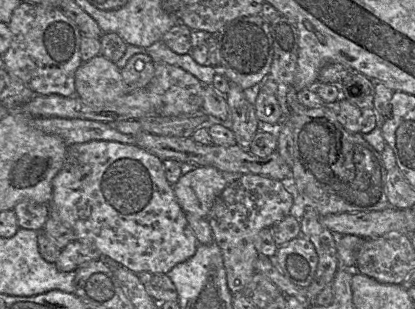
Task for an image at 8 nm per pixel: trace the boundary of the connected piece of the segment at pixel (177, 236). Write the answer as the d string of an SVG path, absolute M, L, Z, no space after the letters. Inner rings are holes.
M92 140L70 144L65 161L52 180L49 216L72 229L76 239L88 240L100 251L135 274L167 274L175 265L190 259L199 245L179 205L173 186L165 177L163 161L138 145Z

